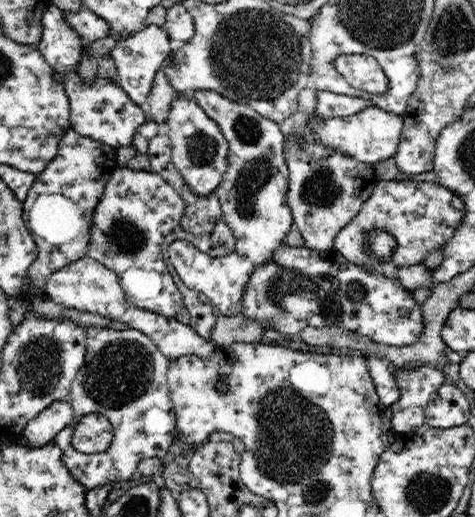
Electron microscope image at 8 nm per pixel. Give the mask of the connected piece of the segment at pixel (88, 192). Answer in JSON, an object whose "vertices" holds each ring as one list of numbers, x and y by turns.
{"vertices":[[72,129,67,130,64,137,58,143,58,153,55,159,47,165,47,168,36,175,33,185,29,188,26,198,22,201,23,211,29,211,33,207,33,201,41,193,61,193,73,201,98,201,103,195,106,183,110,175,117,167,117,150,115,147,105,145,97,140,85,138]]}

